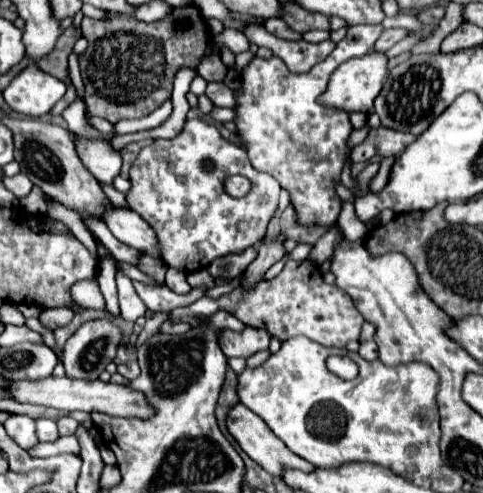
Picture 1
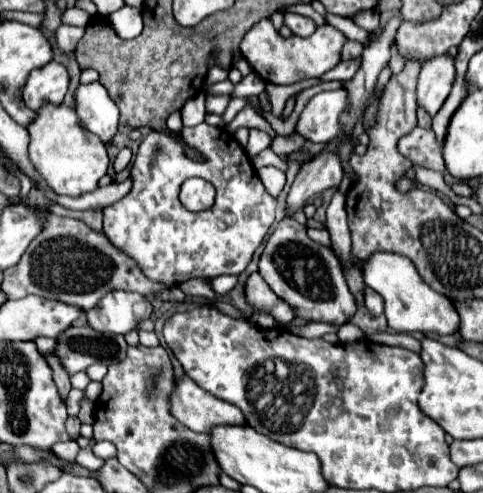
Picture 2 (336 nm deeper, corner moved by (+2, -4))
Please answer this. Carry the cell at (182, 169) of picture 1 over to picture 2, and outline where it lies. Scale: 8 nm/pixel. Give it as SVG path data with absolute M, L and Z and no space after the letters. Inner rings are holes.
M200 123L196 127L182 127L180 135L186 145L202 153L204 163L188 159L184 155L184 147L176 143L170 135L150 131L150 135L142 139L134 163L130 165L130 177L132 177L130 193L104 209L104 235L116 247L120 247L120 251L132 255L132 259L138 263L138 267L144 271L148 279L168 287L172 287L174 283L184 283L194 277L210 279L216 275L240 275L250 263L262 239L266 237L268 229L272 227L274 211L276 211L276 199L262 185L256 169L252 167L252 159L240 147L240 143L226 133L226 129ZM190 177L202 177L216 187L216 201L210 209L192 213L184 209L184 205L180 203L178 199L180 185Z

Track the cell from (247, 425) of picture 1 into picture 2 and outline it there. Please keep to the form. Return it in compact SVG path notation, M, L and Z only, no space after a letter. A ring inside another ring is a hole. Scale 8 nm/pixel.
M190 377L178 379L178 389L170 399L170 411L192 431L210 431L220 425L248 425L238 407L200 389L200 385L196 385Z

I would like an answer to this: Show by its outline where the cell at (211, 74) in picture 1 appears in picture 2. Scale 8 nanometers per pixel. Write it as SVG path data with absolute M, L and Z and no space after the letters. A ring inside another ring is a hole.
M212 95L206 97L206 111L207 113L222 115L228 106L230 97L225 95Z

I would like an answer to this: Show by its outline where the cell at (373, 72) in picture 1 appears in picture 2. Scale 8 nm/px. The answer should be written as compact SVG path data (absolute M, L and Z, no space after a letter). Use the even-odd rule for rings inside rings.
M322 91L312 97L302 111L296 131L314 143L328 143L340 135L344 125L340 123L340 115L348 111L348 91Z

